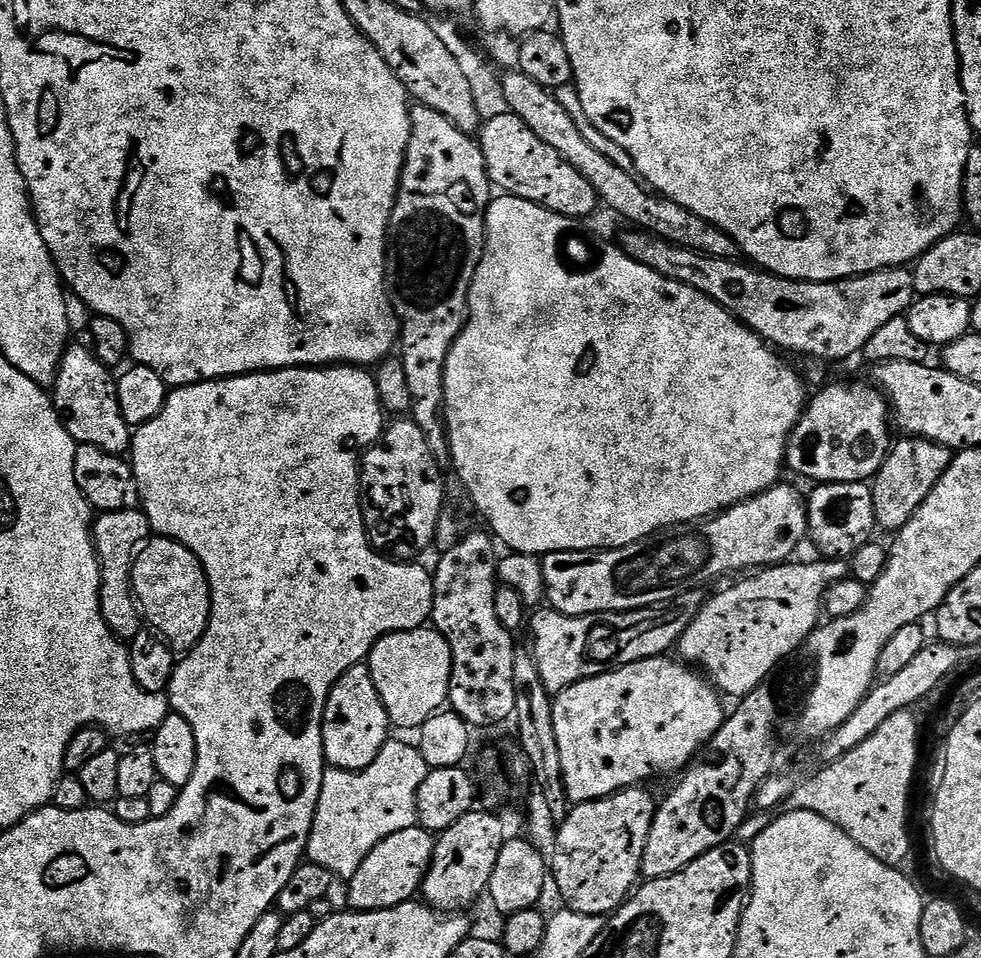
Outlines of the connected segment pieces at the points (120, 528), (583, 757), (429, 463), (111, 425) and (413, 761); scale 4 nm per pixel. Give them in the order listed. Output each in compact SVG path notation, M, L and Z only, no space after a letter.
M125 506L116 512L100 512L92 525L92 542L100 560L100 613L115 636L131 642L142 629L142 609L133 595L132 564L138 549L153 535L148 515L139 507Z
M668 654L646 658L601 676L586 678L555 693L552 701L554 738L558 738L564 785L573 805L601 800L624 788L648 782L644 780L656 780L659 776L675 777L683 773L722 727L726 708L724 712L725 701L721 693L695 667L672 658Z
M393 420L385 427L384 435L363 453L360 490L364 524L373 545L380 550L397 548L401 557L408 558L412 551L433 547L439 516L446 507L446 476L415 420Z
M76 343L69 347L50 395L56 411L60 413L61 420L68 427L69 434L76 439L77 445L98 446L117 454L127 453L131 449L133 433L122 418L122 410L118 406L116 381L113 369L107 368L91 347L83 348Z
M388 739L384 748L361 772L347 772L341 768L325 767L322 778L322 790L318 798L318 806L312 823L312 833L308 839L307 859L318 866L326 866L333 877L350 878L362 866L366 854L378 846L390 834L398 830L417 827L416 807L418 806L418 790L422 782L426 782L430 769L422 758L420 750L394 739Z

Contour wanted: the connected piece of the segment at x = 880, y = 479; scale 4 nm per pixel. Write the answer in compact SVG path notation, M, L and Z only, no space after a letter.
M900 438L893 443L891 452L888 453L886 462L876 471L871 481L872 497L876 522L881 529L885 528L889 534L895 534L904 527L906 522L926 502L926 498L938 486L942 474L952 464L953 449L935 444L929 440L919 438Z

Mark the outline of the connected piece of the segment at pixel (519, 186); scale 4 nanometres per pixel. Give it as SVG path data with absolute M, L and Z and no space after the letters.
M506 112L483 121L478 133L478 143L482 150L482 158L486 162L488 178L501 193L517 196L526 202L534 202L554 214L569 216L571 220L583 221L602 201L594 186L574 170L574 166L546 146L522 118L513 112Z

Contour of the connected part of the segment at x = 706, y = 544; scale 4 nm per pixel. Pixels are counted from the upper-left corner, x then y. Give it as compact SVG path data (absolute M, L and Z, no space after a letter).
M785 482L777 483L776 487L768 489L767 492L752 496L749 500L743 500L741 504L735 504L733 508L727 508L724 512L717 512L716 515L708 517L706 520L697 520L694 524L675 524L673 528L661 530L654 533L653 536L647 536L644 540L634 542L630 546L622 546L621 548L605 548L599 552L552 552L549 556L543 557L544 577L546 578L546 600L555 611L566 614L567 616L589 616L590 614L598 614L599 612L629 612L630 610L638 610L646 606L654 606L661 604L667 600L672 600L675 596L680 596L684 592L695 592L703 589L703 584L708 584L711 580L720 580L723 576L728 576L731 572L740 572L736 574L744 574L749 570L763 570L771 568L774 564L783 564L791 561L792 556L796 552L796 547L803 540L809 539L808 535L808 509L806 500L803 495L799 496L790 485Z

